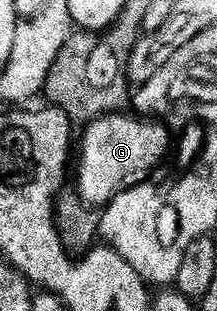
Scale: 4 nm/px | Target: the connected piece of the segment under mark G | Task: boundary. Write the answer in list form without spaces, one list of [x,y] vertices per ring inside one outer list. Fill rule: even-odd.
[[[103,114],[85,128],[87,131],[82,139],[82,164],[78,167],[76,180],[84,201],[99,209],[105,208],[107,203],[111,203],[128,188],[144,182],[149,176],[146,174],[156,170],[161,165],[162,158],[170,151],[171,128],[165,122],[147,121],[133,114],[110,114]]]

